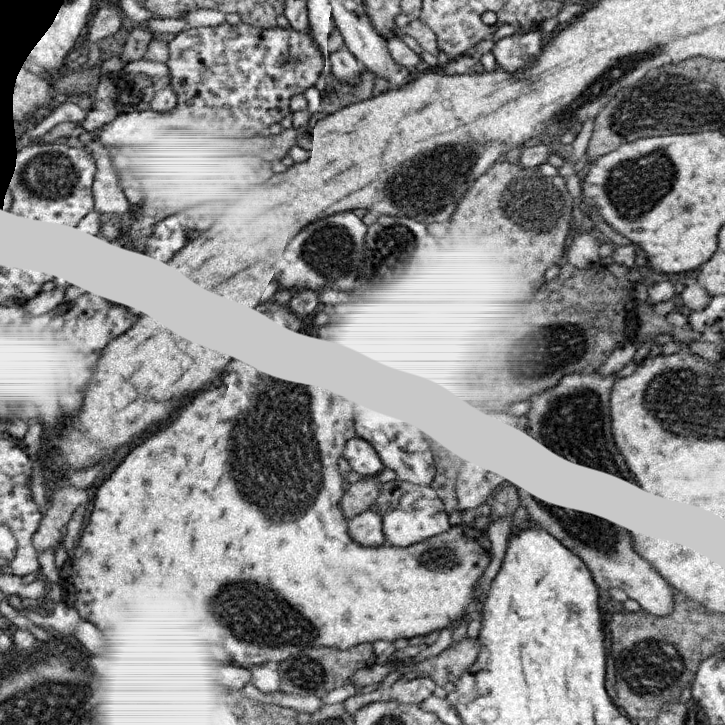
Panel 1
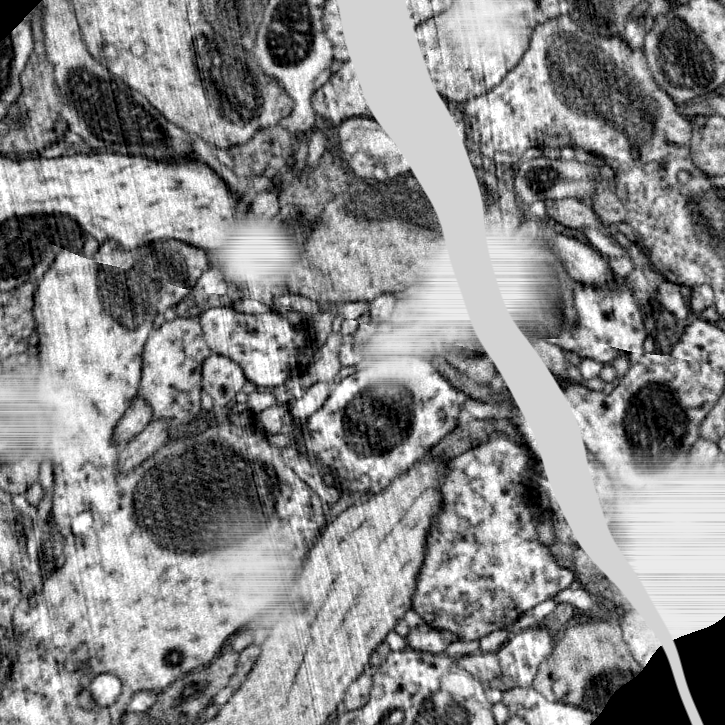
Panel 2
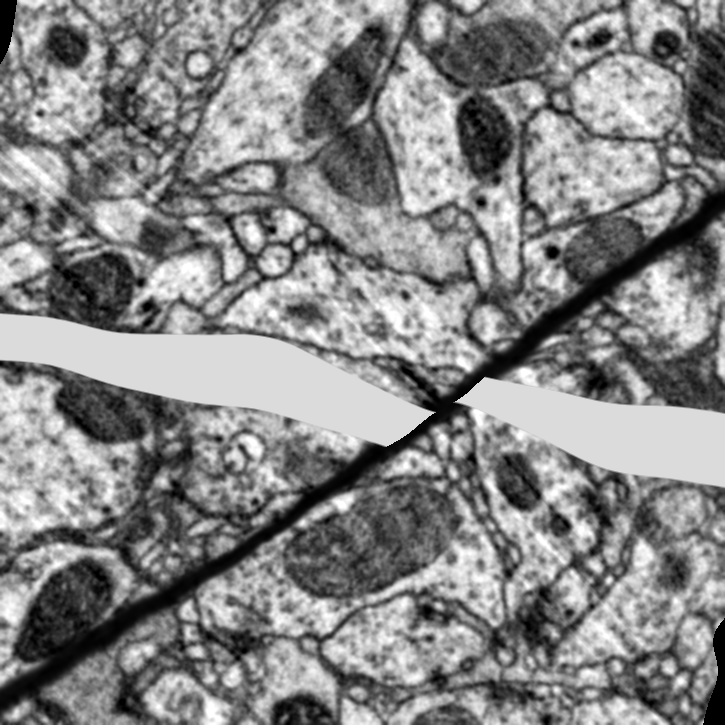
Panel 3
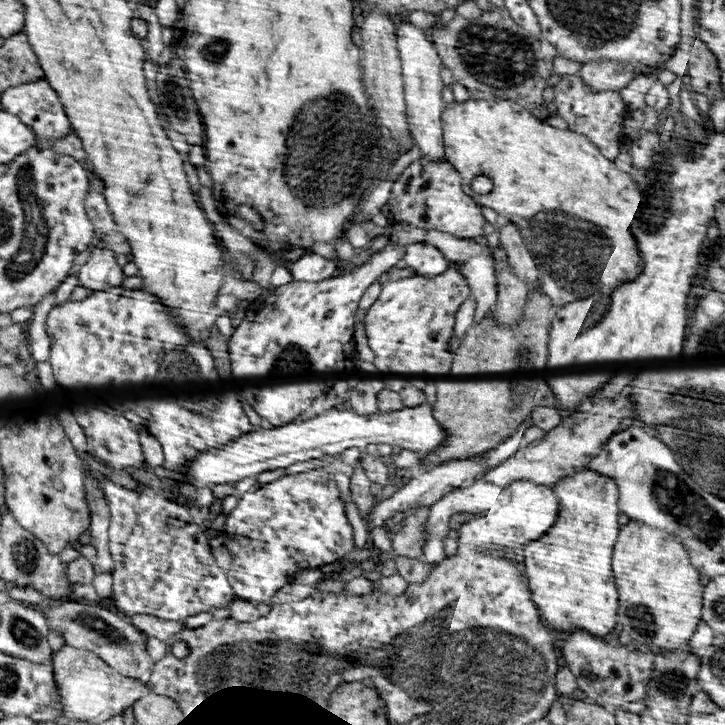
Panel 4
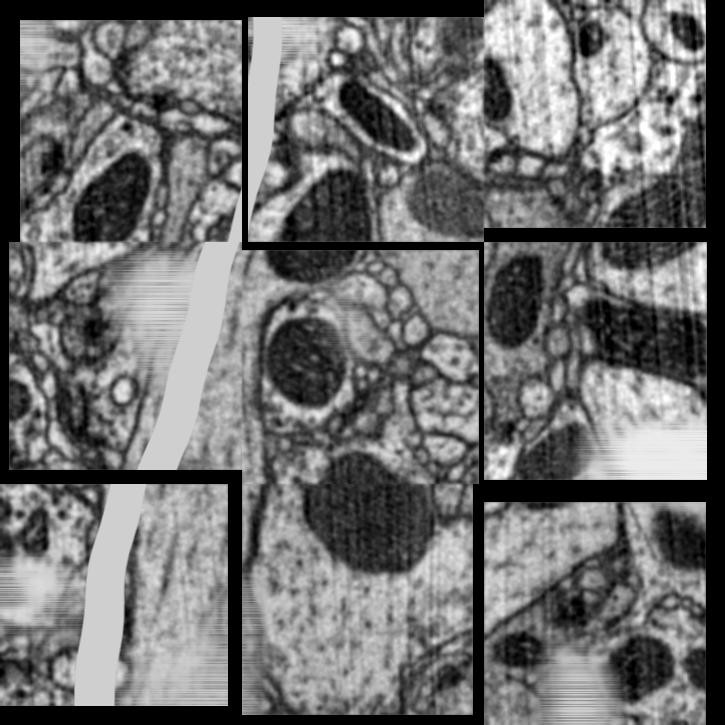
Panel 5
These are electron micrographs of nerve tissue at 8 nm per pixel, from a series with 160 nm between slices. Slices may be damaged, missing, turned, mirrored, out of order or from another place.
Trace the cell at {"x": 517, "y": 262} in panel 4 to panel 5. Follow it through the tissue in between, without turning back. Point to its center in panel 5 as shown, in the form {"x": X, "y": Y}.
{"x": 536, "y": 399}

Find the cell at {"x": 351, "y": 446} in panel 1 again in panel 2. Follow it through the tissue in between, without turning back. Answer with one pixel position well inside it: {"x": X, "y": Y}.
{"x": 222, "y": 378}

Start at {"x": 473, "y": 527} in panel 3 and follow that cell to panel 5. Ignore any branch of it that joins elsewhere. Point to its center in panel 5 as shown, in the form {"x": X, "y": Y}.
{"x": 85, "y": 384}

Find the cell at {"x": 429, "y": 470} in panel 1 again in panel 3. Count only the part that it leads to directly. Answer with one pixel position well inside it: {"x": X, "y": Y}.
{"x": 339, "y": 302}

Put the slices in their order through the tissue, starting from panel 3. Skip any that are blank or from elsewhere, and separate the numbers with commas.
3, 4, 2, 5, 1

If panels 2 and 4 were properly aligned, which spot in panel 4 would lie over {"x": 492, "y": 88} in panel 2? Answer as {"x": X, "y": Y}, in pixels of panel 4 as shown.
{"x": 524, "y": 585}

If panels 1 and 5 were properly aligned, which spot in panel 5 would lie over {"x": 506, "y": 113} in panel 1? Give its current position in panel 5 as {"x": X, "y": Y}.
{"x": 349, "y": 129}

